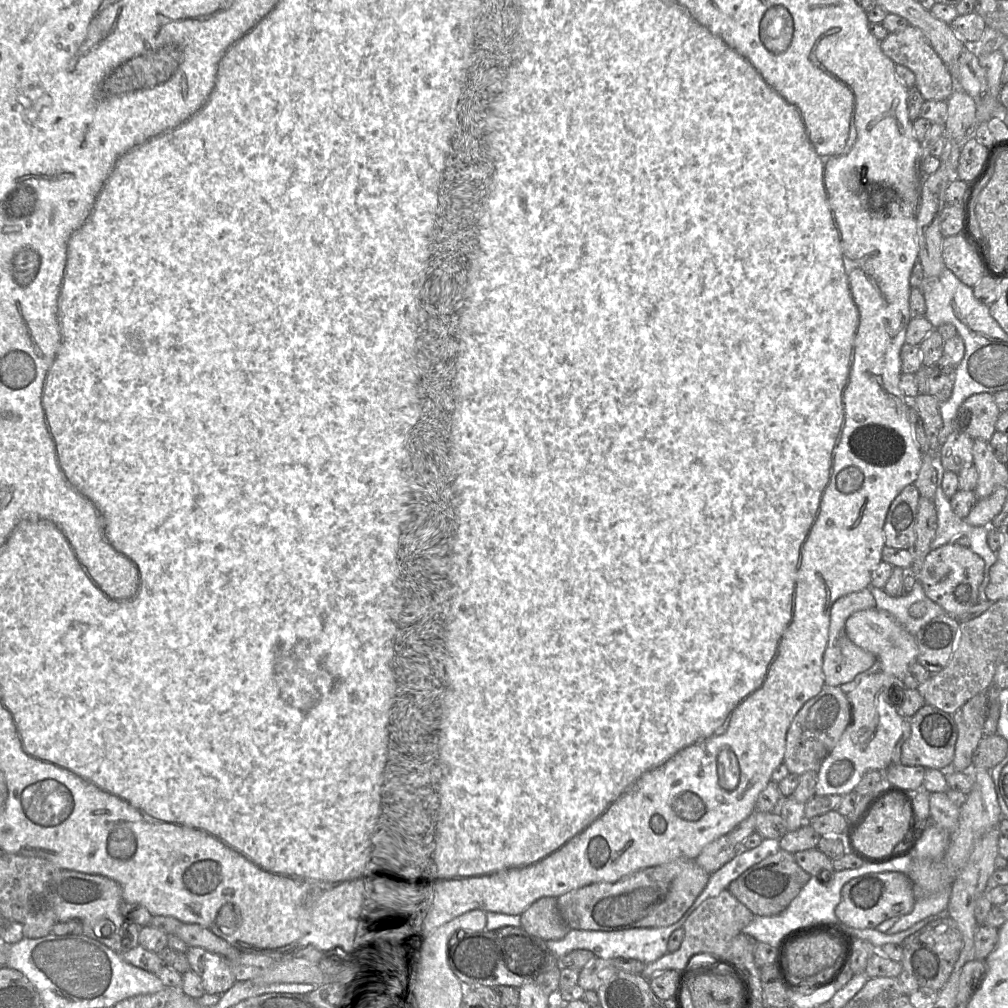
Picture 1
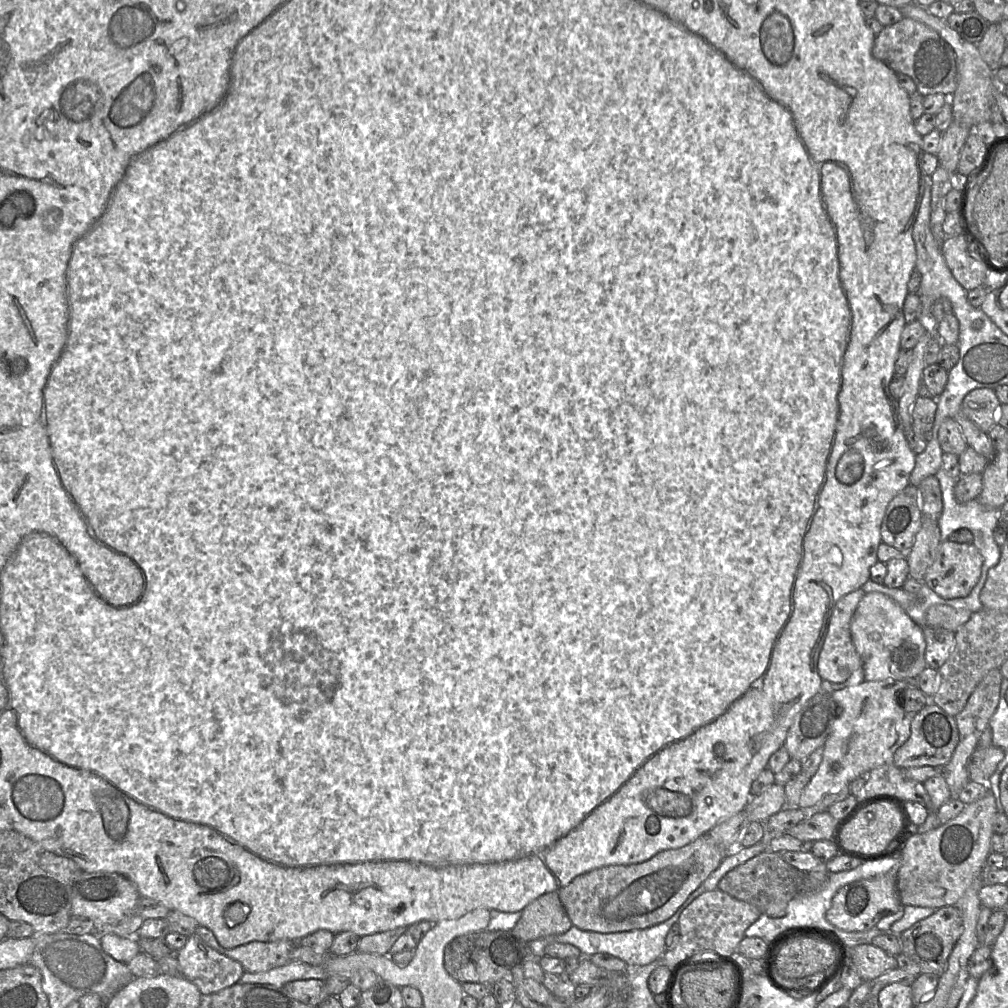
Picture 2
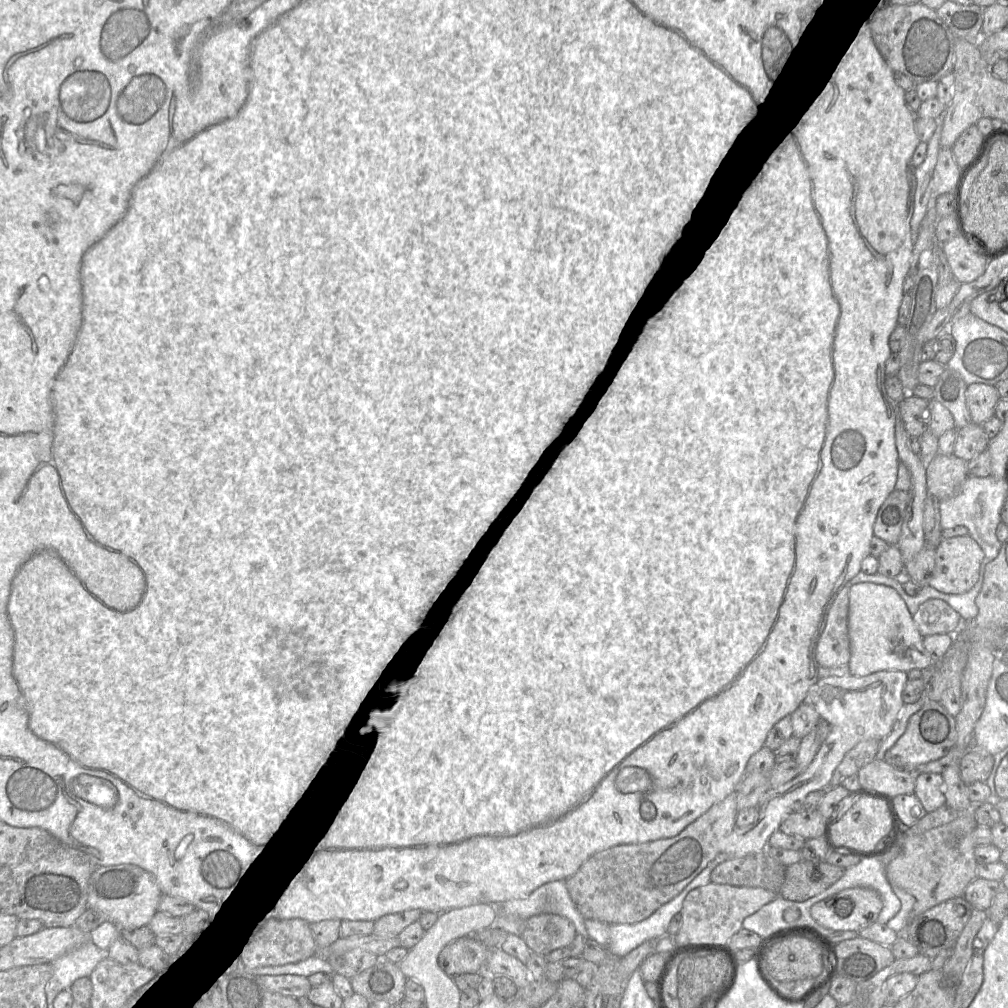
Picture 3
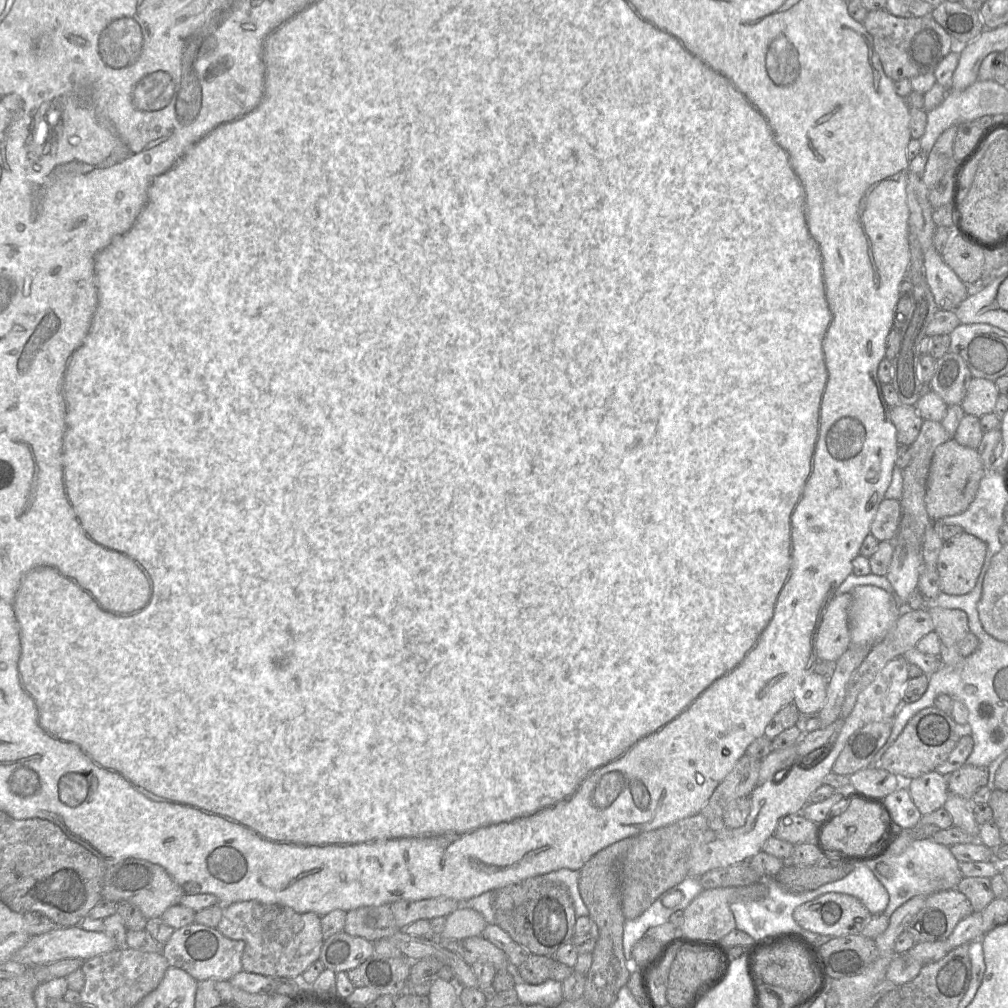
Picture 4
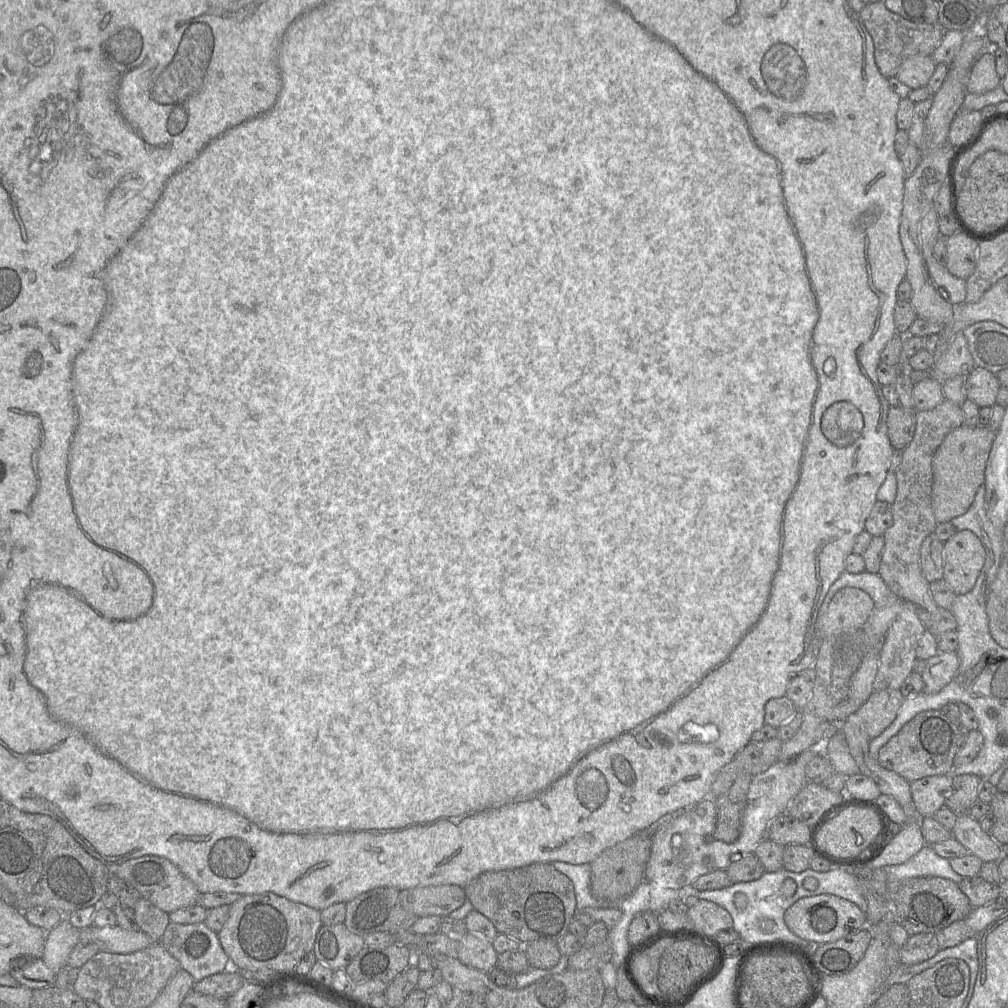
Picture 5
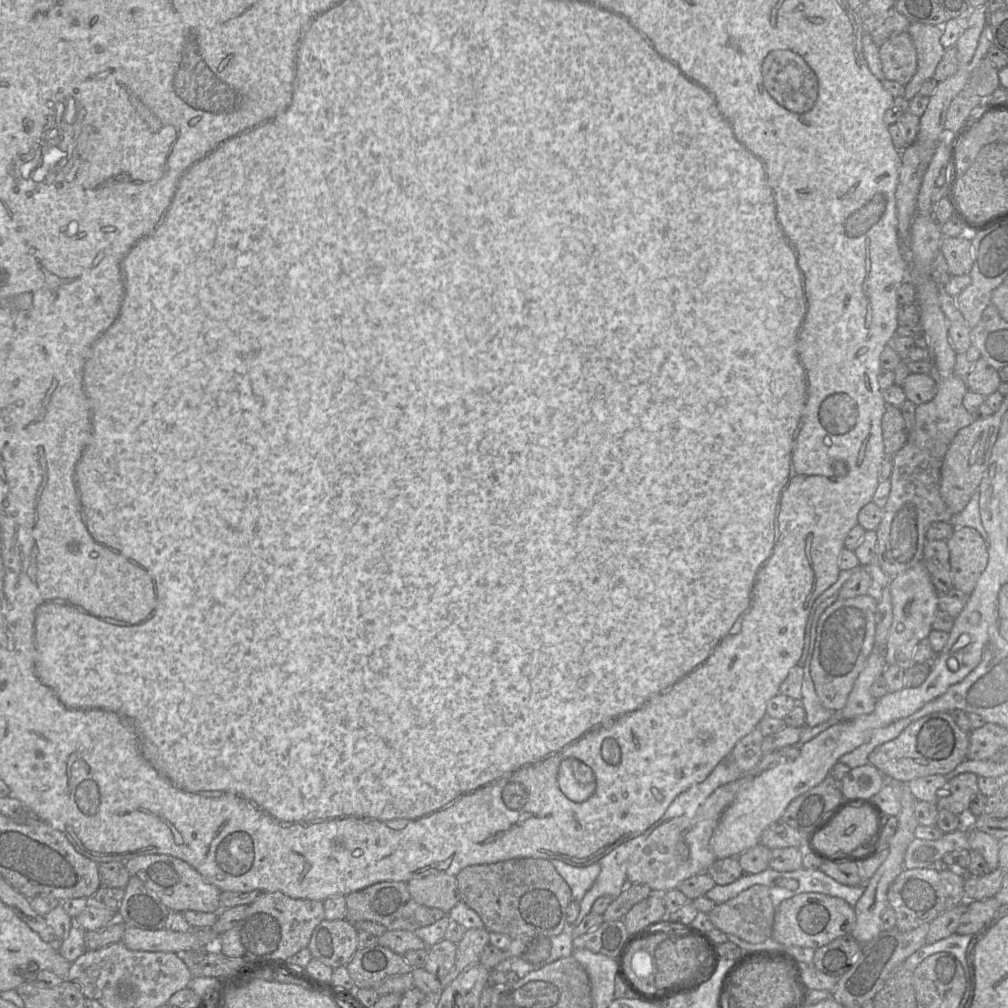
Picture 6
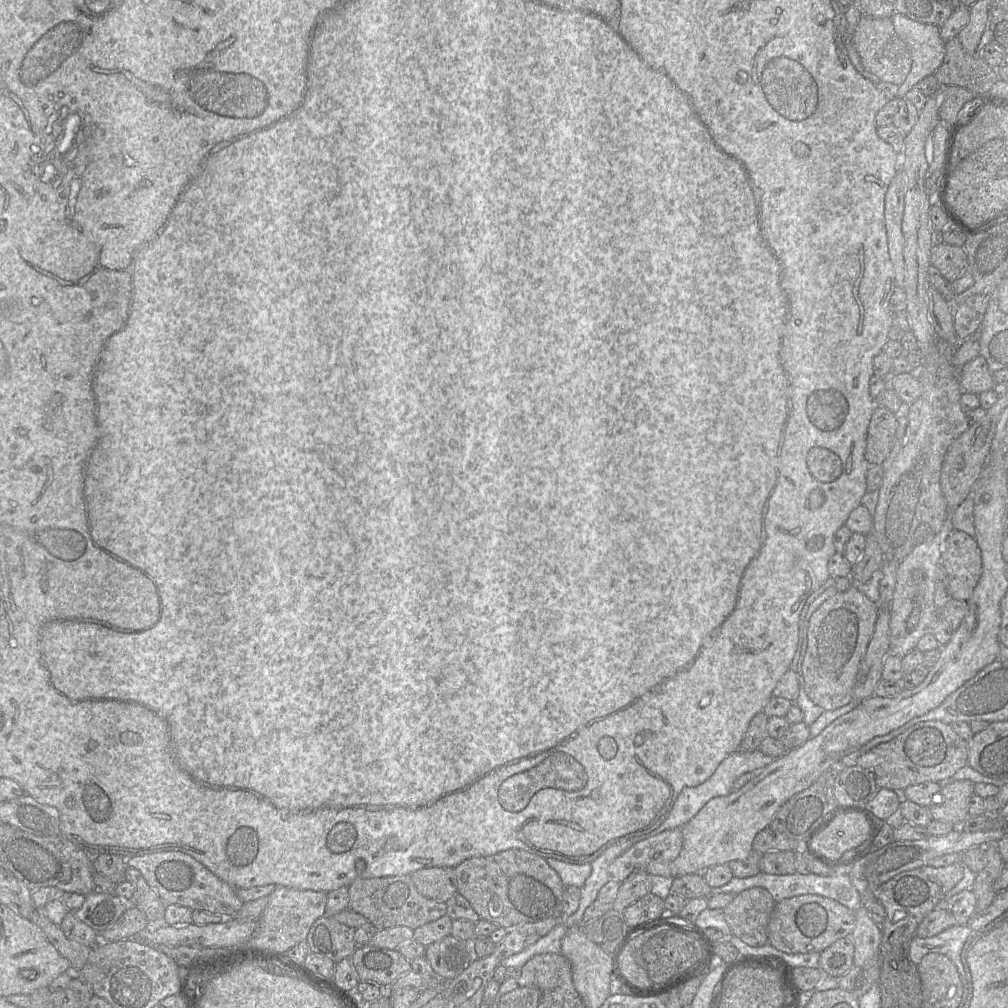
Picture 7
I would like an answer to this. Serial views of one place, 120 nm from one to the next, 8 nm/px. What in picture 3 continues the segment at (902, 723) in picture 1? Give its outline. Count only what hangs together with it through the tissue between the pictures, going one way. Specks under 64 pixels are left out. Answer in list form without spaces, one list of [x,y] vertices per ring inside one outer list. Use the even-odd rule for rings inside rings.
[[[879,671],[862,677],[845,675],[819,678],[809,689],[803,704],[814,708],[821,719],[829,723],[830,732],[827,738],[805,771],[777,788],[770,788],[761,797],[757,806],[759,819],[752,828],[735,827],[720,840],[719,854],[725,854],[732,859],[765,852],[770,836],[779,830],[782,821],[796,806],[800,805],[809,793],[830,787],[835,769],[849,750],[861,741],[881,741],[891,733],[904,705],[902,692],[907,680],[907,673],[903,671]]]

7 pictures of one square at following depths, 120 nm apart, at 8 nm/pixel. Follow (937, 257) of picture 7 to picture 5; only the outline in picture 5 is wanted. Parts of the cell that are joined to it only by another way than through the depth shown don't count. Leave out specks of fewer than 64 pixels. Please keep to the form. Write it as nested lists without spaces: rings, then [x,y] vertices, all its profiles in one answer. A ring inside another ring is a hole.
[[[958,233],[947,238],[946,268],[957,278],[967,280],[977,265],[978,244]]]

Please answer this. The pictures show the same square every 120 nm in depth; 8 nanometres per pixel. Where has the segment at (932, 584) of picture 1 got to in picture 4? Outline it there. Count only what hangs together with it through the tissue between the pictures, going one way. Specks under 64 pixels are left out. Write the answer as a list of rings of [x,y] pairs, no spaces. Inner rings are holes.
[[[966,532],[945,540],[936,564],[940,591],[948,595],[964,595],[972,591],[981,572],[986,549],[981,539]]]

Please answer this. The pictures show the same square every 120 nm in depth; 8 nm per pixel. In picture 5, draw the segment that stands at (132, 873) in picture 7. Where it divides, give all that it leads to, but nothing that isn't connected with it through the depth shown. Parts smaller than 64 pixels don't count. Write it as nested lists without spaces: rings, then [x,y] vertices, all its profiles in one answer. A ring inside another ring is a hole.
[[[140,897],[132,908],[139,929],[145,932],[154,943],[159,943],[170,923],[169,914]]]

